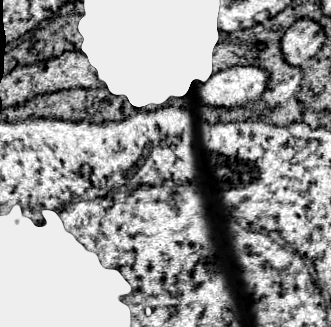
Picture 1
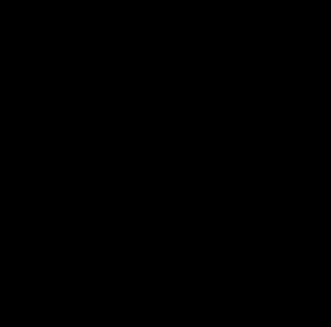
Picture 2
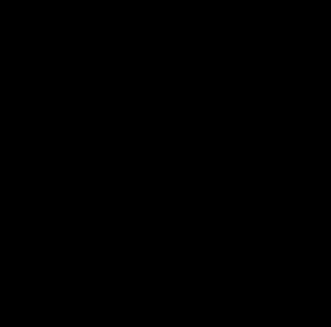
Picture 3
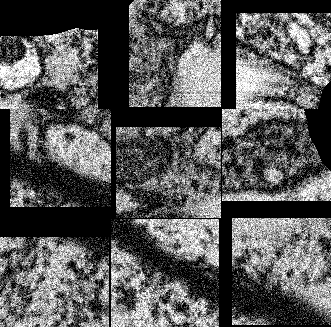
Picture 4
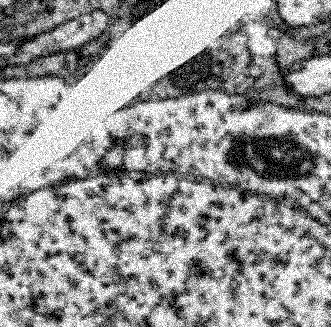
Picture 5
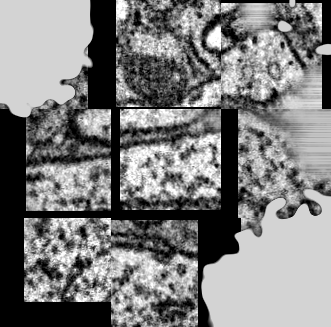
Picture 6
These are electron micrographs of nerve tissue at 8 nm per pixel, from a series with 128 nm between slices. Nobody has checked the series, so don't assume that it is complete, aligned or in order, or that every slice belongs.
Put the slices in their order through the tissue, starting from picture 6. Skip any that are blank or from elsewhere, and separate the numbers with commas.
6, 4, 1, 5

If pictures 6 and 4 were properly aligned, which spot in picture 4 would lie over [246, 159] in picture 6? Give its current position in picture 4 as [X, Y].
[91, 271]

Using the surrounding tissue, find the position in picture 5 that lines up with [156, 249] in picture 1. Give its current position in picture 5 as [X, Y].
[154, 246]

